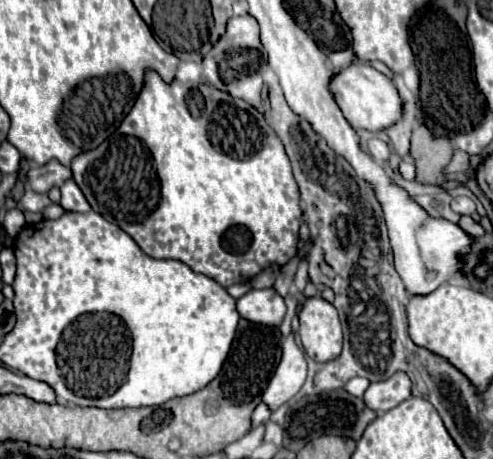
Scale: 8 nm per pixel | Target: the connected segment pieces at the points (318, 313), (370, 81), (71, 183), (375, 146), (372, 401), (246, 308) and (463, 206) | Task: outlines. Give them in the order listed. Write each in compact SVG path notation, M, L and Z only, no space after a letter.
M321 296L305 298L299 310L299 322L299 336L307 356L317 362L327 362L341 354L343 334L339 314L333 304Z
M355 62L341 74L337 74L331 82L331 92L347 122L357 130L369 130L369 132L389 130L403 116L403 100L397 88L393 86L393 80L363 62Z
M65 180L59 190L61 190L61 200L59 200L59 204L61 204L65 210L71 210L71 212L89 212L89 210L91 210L91 206L87 204L83 192L81 192L79 186L75 184L75 180Z
M371 138L369 142L367 142L367 148L369 148L369 154L377 160L377 162L387 162L389 160L389 156L391 156L391 152L389 152L389 146L383 142L383 140L379 140L379 138Z
M395 372L387 380L371 382L363 400L375 412L387 412L411 396L411 380L405 372Z
M251 288L247 294L237 298L237 312L249 322L279 326L285 316L285 302L275 288Z
M457 196L451 200L451 210L457 214L473 214L475 212L475 202L467 196Z

